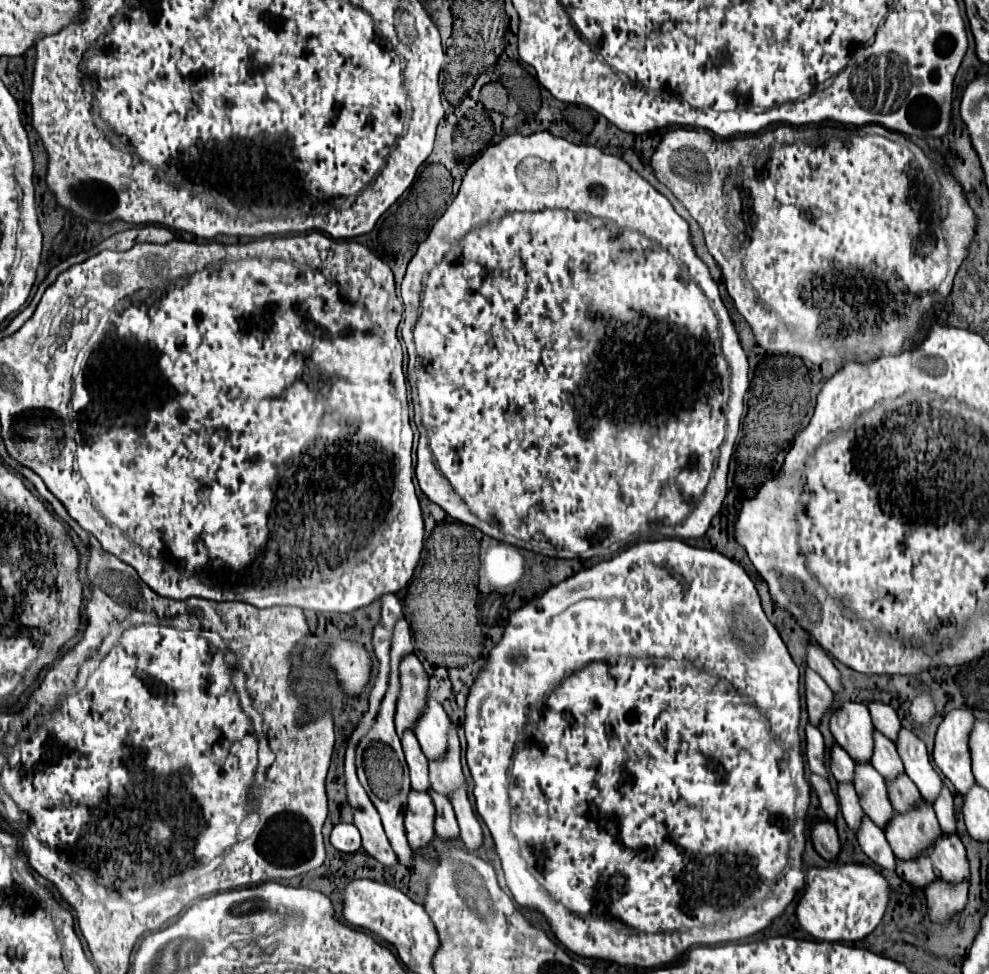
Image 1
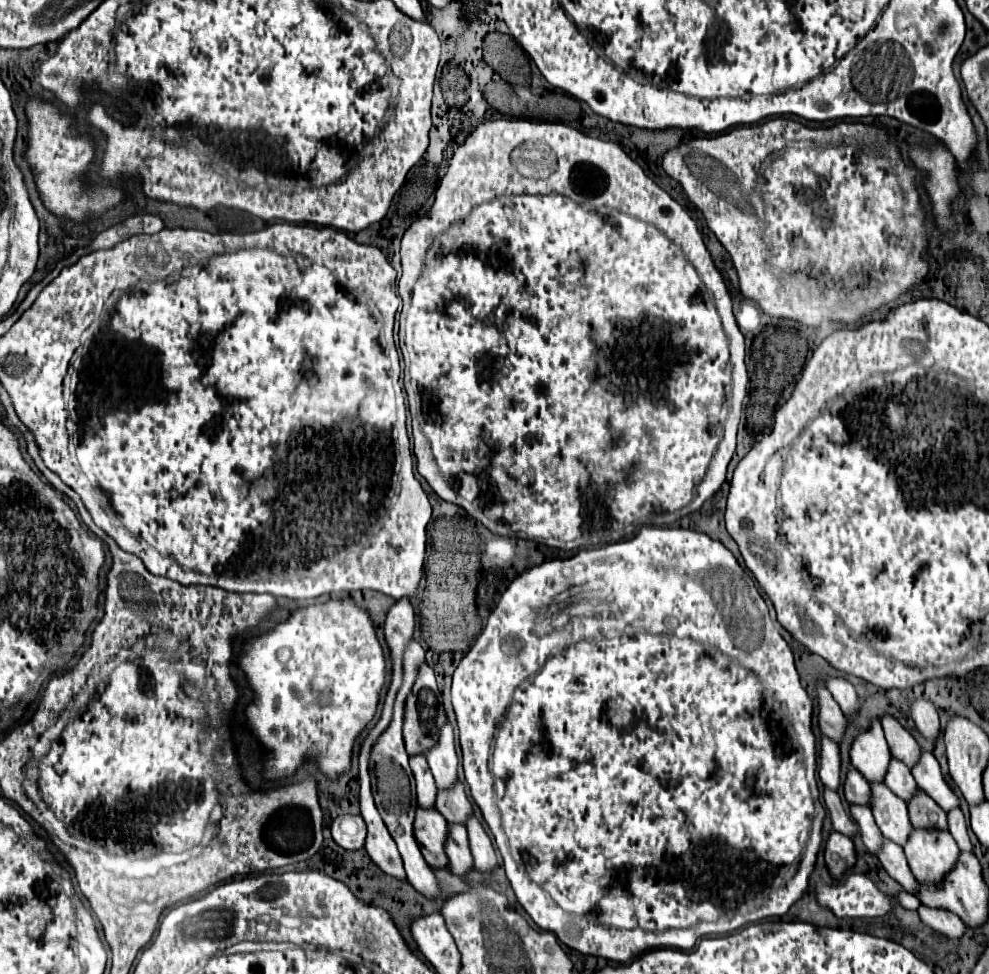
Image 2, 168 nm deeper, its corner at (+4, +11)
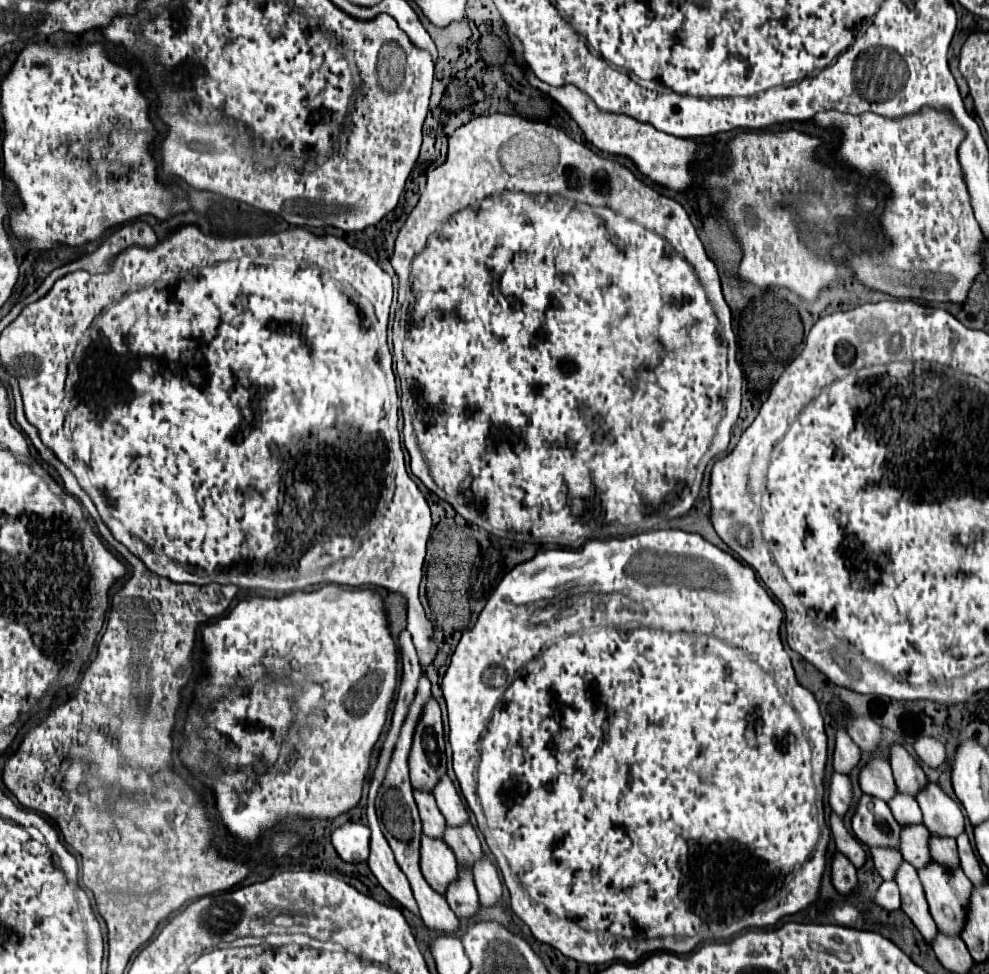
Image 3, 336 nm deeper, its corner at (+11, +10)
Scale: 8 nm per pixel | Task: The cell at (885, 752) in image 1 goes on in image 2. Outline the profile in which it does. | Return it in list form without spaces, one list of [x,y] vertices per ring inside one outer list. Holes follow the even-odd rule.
[[[891,759],[891,763],[889,763],[885,785],[895,795],[899,795],[899,799],[903,799],[903,801],[907,801],[907,797],[911,797],[911,793],[915,793],[915,789],[917,789],[917,783],[915,783],[911,771],[907,769],[907,765],[903,765],[897,759]]]

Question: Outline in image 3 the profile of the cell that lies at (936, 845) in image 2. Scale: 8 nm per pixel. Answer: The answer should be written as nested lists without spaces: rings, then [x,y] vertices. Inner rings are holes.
[[[930,860],[924,868],[918,868],[918,878],[938,930],[944,930],[944,934],[960,934],[960,926],[964,926],[964,906],[968,906],[968,890],[972,890],[972,882],[964,876],[962,868],[948,868],[940,866],[936,860]]]

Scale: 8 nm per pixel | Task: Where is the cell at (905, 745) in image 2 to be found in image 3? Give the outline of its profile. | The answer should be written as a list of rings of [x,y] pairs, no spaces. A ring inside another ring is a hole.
[[[898,742],[890,746],[890,766],[898,790],[904,790],[914,796],[926,784],[924,770],[914,760],[914,756]]]

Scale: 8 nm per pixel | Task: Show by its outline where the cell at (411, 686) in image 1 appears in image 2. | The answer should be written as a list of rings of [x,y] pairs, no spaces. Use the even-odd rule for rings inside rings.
[[[429,665],[421,667],[421,675],[413,685],[411,695],[405,703],[405,725],[403,725],[403,739],[409,757],[425,755],[435,741],[439,741],[439,725],[447,721],[435,673]]]

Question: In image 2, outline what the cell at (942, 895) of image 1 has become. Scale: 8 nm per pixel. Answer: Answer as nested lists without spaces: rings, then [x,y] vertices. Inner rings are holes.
[[[921,905],[919,907],[919,917],[925,925],[929,925],[931,929],[935,929],[937,933],[945,935],[947,939],[953,939],[953,941],[959,941],[959,937],[963,937],[965,933],[965,925],[963,921],[953,915],[951,911],[945,911],[945,909],[931,909],[931,907],[925,907]]]

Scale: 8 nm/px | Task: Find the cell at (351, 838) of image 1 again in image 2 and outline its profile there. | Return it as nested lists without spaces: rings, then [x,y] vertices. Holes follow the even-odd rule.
[[[339,815],[331,825],[335,843],[347,851],[359,851],[365,847],[367,825],[361,815]]]

